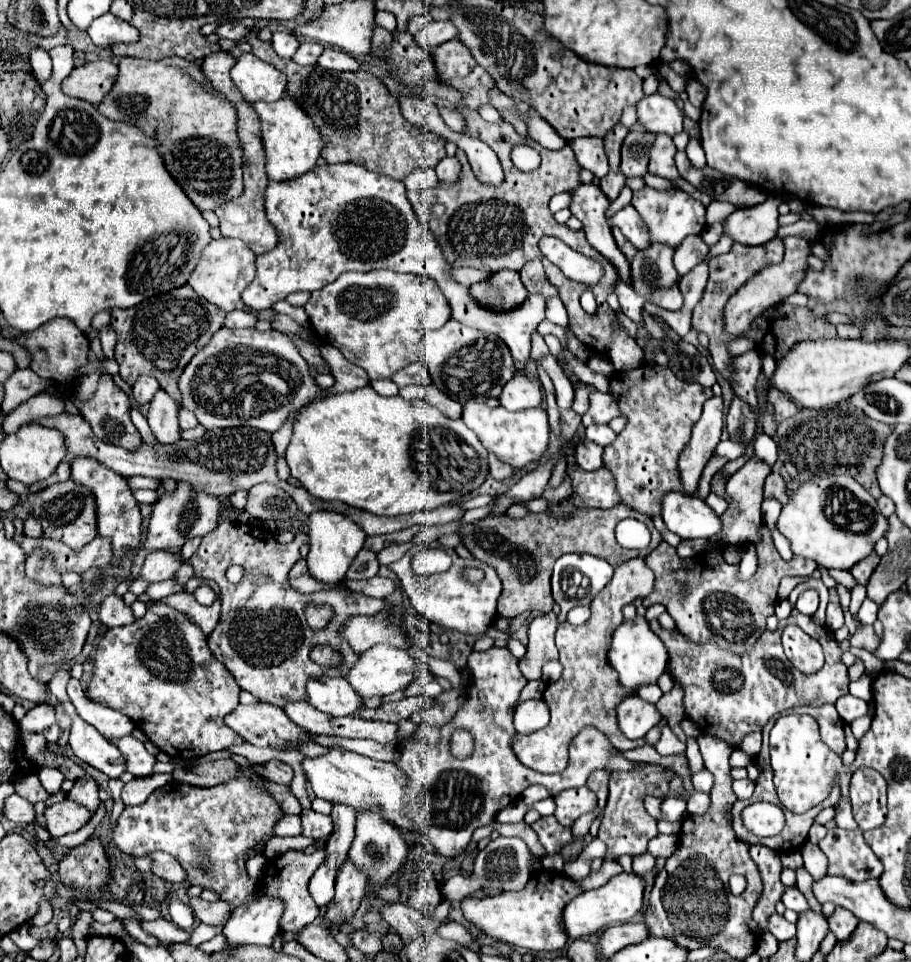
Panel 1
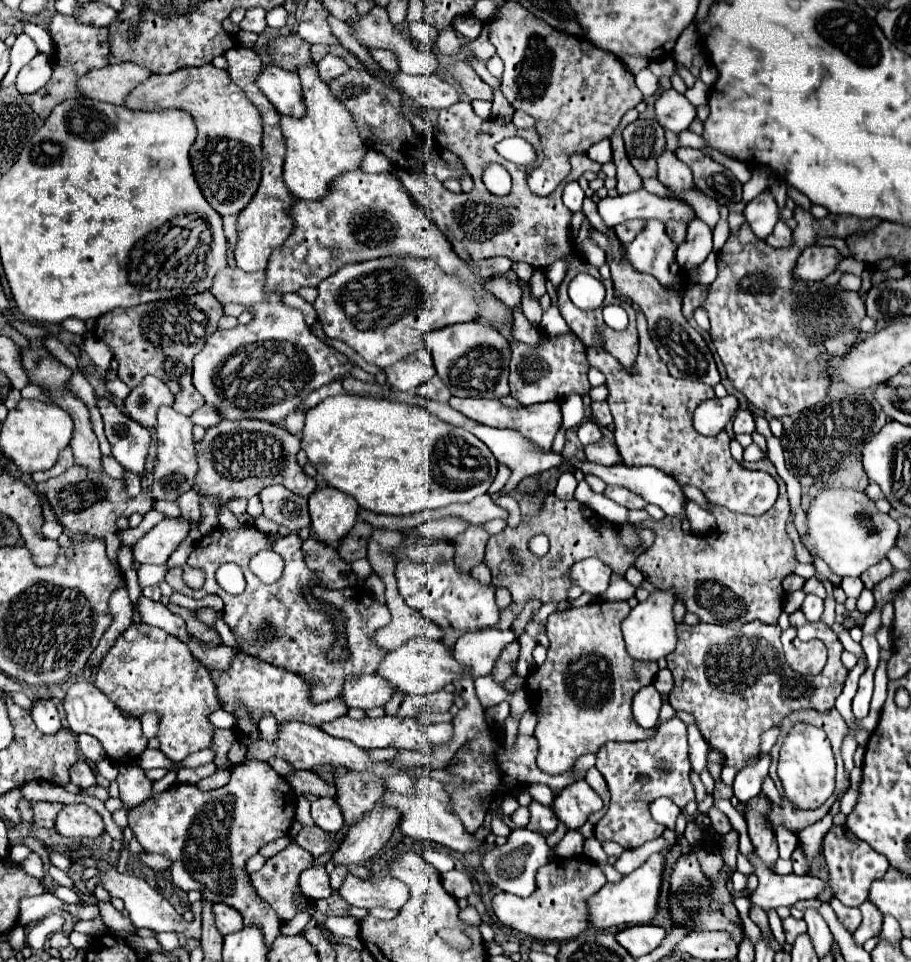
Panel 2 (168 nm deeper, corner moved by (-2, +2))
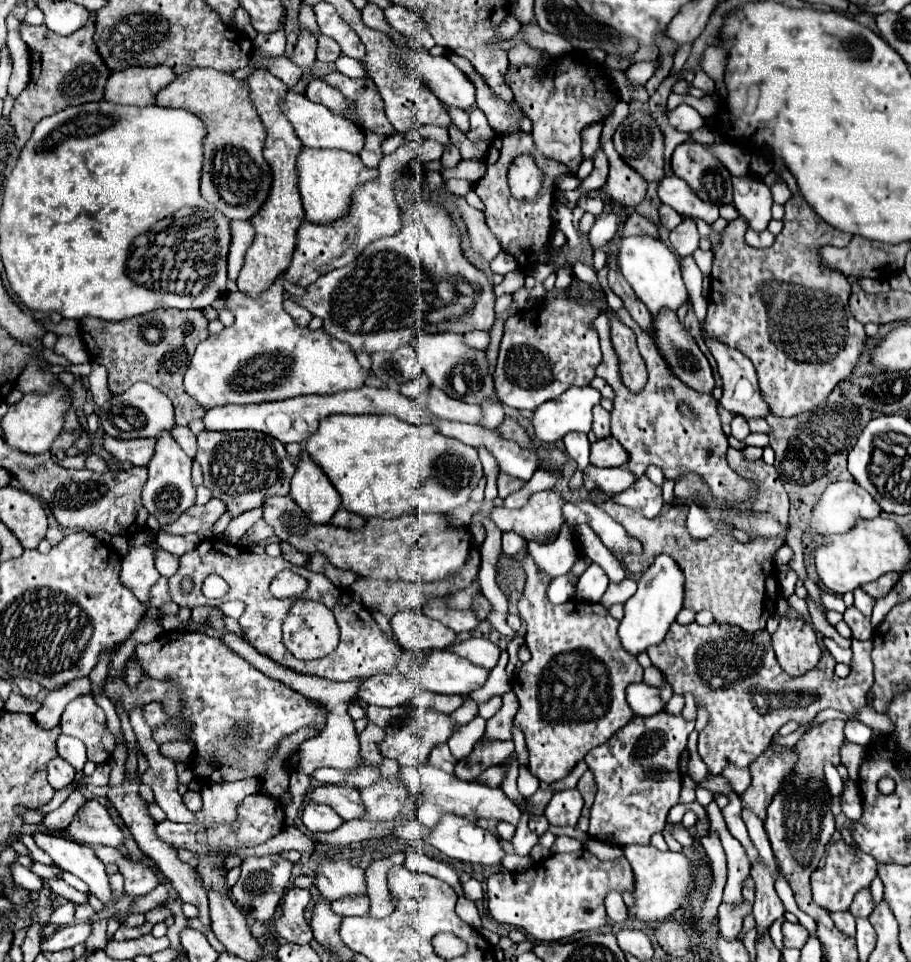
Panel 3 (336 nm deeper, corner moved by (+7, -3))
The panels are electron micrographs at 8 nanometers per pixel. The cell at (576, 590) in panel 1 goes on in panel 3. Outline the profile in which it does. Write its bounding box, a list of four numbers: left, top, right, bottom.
[575,564,609,602]

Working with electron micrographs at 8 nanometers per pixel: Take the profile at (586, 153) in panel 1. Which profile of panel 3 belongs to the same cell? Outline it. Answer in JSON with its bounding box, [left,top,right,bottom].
[583,126,601,158]

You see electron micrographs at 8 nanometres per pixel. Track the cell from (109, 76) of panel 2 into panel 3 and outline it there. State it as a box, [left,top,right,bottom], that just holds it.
[105,66,175,106]

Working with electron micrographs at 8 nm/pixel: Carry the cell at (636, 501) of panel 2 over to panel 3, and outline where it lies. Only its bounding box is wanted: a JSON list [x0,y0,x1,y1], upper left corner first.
[613,476,663,518]

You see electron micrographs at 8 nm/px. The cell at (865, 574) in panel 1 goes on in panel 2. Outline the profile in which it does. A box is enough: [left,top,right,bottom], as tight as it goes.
[862,559,894,589]

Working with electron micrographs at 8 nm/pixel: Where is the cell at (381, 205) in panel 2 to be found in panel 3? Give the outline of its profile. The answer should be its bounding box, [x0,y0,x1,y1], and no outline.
[281,140,419,288]

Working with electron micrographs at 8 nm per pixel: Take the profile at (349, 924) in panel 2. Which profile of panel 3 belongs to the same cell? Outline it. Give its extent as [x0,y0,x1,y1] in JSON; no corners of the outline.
[275,888,313,944]

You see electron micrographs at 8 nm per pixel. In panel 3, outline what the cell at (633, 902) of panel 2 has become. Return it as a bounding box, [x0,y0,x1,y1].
[623,846,691,922]

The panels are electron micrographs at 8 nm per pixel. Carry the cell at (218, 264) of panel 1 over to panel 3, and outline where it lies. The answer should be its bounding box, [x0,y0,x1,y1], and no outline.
[185,282,367,408]

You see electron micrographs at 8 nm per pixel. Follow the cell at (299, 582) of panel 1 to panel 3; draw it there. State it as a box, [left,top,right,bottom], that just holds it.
[281,542,309,566]

